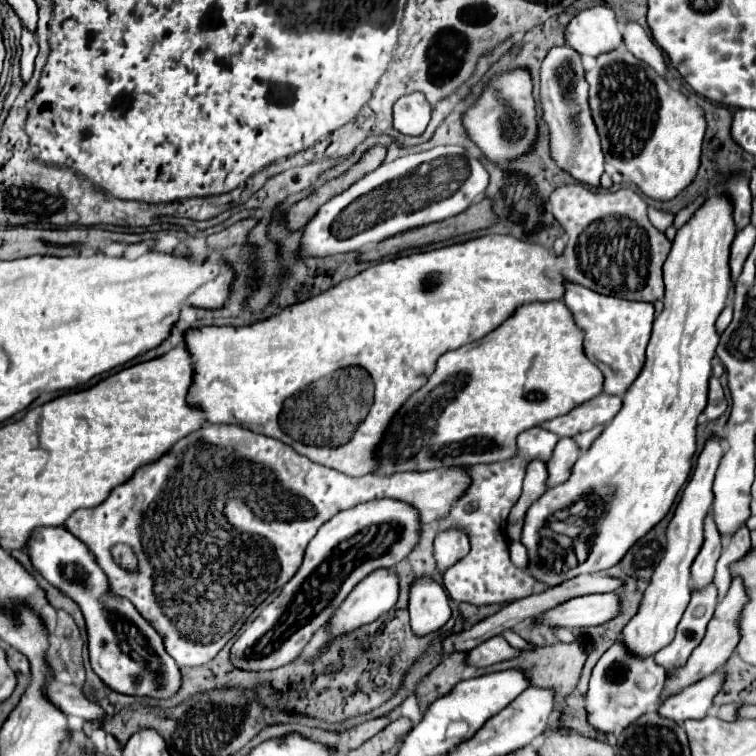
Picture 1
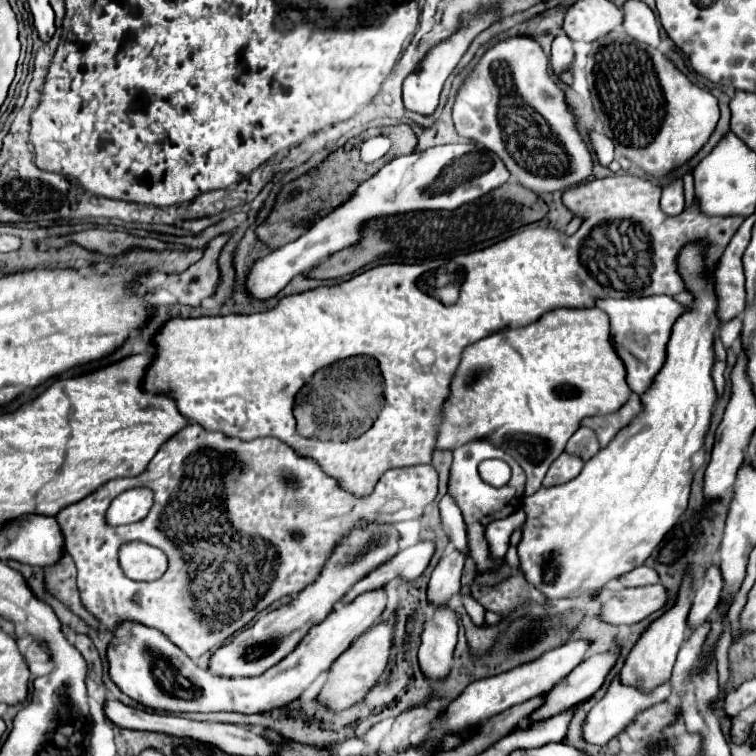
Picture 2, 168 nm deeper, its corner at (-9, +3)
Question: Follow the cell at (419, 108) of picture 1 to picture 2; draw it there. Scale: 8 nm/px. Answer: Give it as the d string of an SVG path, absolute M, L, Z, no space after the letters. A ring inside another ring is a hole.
M484 13L484 15L480 15L480 17L464 17L462 27L458 29L458 33L454 33L450 39L438 43L438 45L426 55L426 61L422 63L422 67L416 69L412 75L408 75L408 79L404 81L404 107L406 107L408 111L420 113L420 115L432 115L432 113L436 111L438 101L440 101L440 93L442 93L442 87L444 87L448 75L456 69L458 61L462 59L462 55L466 53L468 45L474 41L474 37L494 23L494 21L492 21L494 17L496 17L494 13Z

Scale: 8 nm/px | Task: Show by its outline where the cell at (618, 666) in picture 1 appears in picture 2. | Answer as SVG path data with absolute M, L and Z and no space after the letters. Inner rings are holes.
M616 675L616 677L610 681L604 697L602 697L602 699L592 707L592 711L588 713L588 717L586 717L586 721L584 721L584 729L582 729L582 731L584 731L584 739L586 739L588 743L594 743L594 745L606 745L612 737L616 737L620 731L624 731L624 729L634 721L634 717L636 717L640 711L648 709L648 707L654 705L654 703L666 701L668 695L670 695L670 685L668 685L668 683L666 683L666 685L658 685L658 687L654 687L654 689L650 689L650 691L642 691L642 689L632 687L632 685L624 685L624 683L620 681L620 675Z

